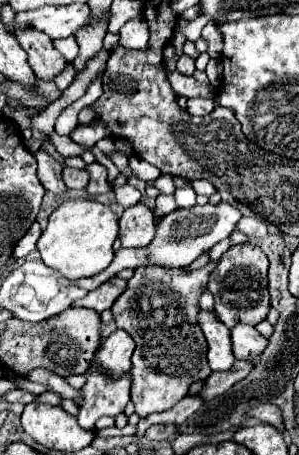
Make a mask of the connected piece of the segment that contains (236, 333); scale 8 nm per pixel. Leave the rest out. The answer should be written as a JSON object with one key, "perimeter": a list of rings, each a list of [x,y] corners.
{"perimeter":[[[238,324],[236,328],[232,328],[232,344],[236,360],[246,360],[256,366],[268,346],[268,338],[264,338],[254,326]]]}

